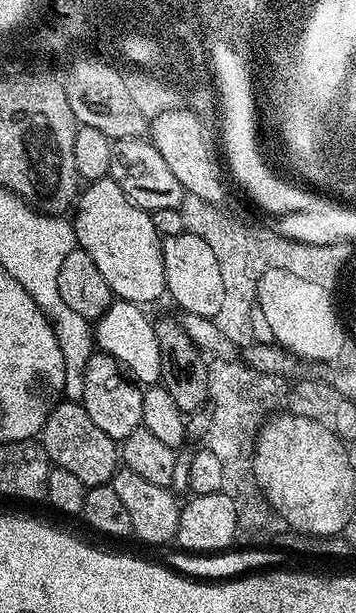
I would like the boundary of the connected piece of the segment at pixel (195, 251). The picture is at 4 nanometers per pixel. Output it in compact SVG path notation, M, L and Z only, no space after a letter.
M184 231L175 237L165 237L162 241L164 254L164 282L166 296L179 304L179 309L188 314L200 314L213 318L223 305L225 294L224 277L220 263L212 254L208 243L196 234Z

